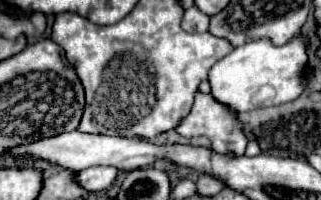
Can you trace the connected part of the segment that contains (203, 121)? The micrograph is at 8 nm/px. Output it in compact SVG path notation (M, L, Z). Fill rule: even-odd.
M200 91L194 97L190 113L178 123L176 131L182 137L210 137L216 153L244 153L248 143L234 113L214 101L212 95Z

